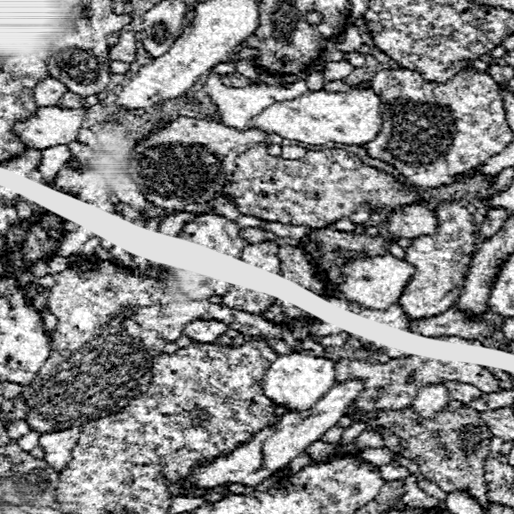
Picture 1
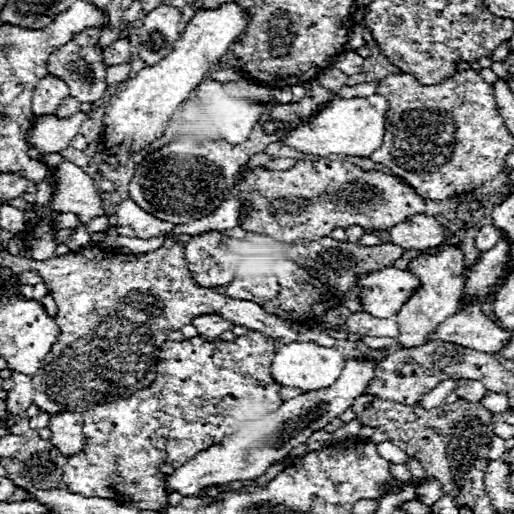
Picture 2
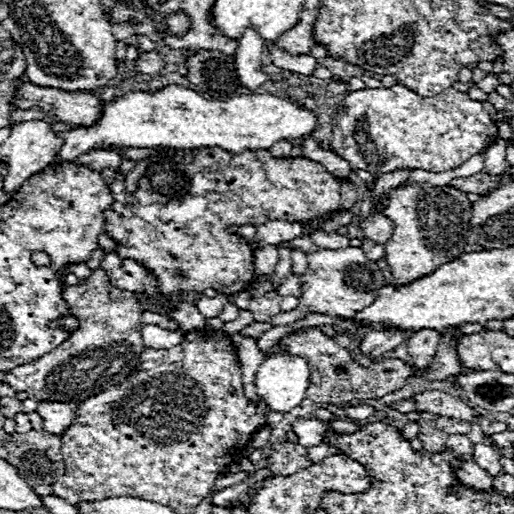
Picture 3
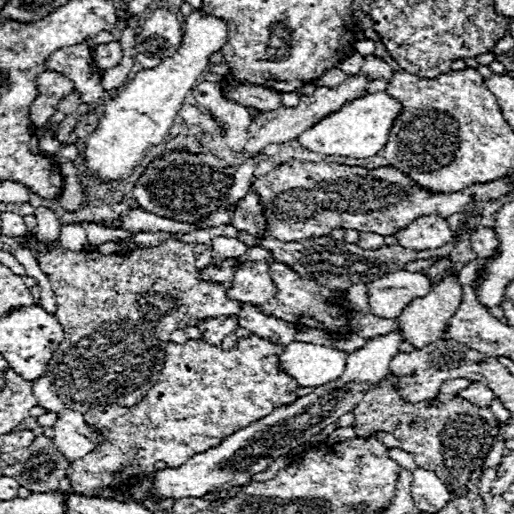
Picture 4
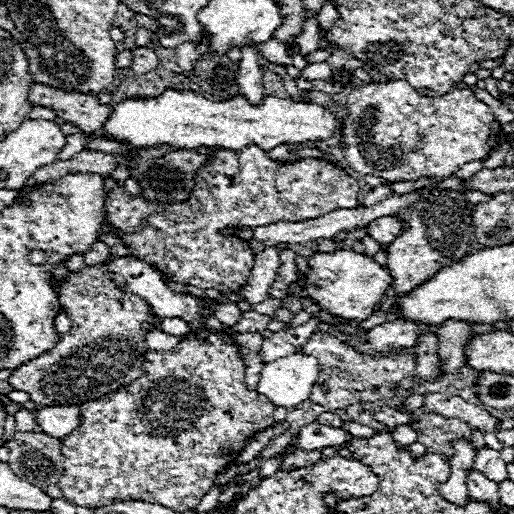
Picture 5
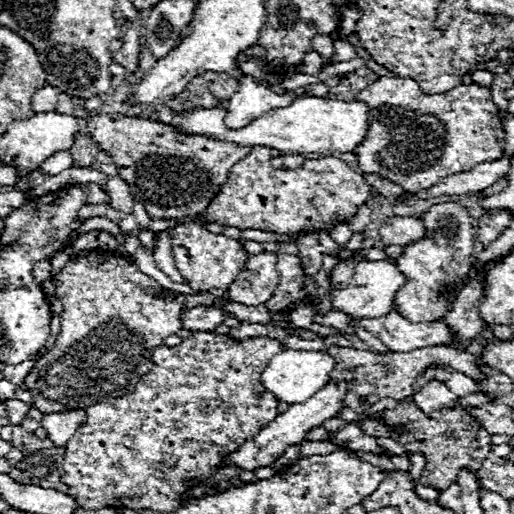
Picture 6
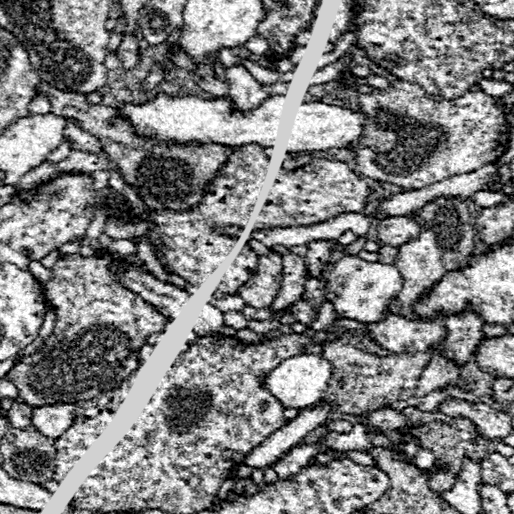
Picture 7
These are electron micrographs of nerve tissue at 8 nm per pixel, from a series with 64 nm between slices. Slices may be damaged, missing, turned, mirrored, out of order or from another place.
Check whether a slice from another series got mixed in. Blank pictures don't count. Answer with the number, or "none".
none

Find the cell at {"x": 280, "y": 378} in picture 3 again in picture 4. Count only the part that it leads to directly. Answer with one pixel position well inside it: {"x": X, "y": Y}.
{"x": 308, "y": 365}

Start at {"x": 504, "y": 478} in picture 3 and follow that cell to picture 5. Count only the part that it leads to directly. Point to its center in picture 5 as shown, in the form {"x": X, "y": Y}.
{"x": 509, "y": 494}

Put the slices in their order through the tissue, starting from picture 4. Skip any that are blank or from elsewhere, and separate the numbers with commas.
4, 2, 1, 6, 7, 5, 3

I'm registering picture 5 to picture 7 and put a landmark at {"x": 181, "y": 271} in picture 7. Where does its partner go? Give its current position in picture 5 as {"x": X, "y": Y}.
{"x": 185, "y": 273}

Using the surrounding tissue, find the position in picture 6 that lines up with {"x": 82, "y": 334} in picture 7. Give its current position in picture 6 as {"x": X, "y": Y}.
{"x": 92, "y": 339}

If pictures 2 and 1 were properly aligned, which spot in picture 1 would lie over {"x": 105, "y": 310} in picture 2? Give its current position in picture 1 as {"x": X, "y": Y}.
{"x": 101, "y": 322}

